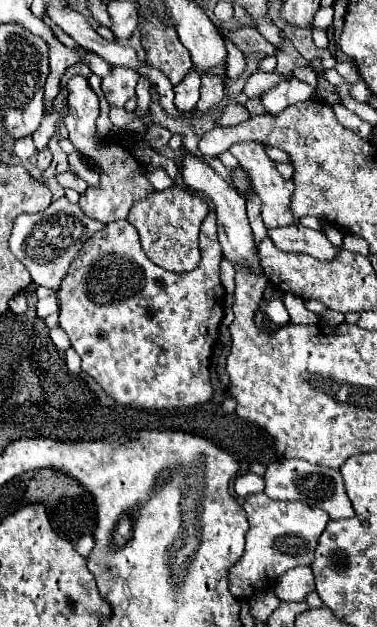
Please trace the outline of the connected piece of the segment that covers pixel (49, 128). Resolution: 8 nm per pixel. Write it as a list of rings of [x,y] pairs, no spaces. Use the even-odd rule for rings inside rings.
[[[61,89],[53,101],[53,112],[49,116],[45,116],[42,119],[40,128],[38,128],[38,130],[32,134],[32,140],[34,140],[34,144],[36,144],[36,148],[38,148],[38,150],[46,148],[46,146],[48,146],[48,142],[52,140],[52,136],[54,136],[54,132],[56,132],[56,124],[61,116],[61,110],[64,106],[66,97],[67,92]]]

